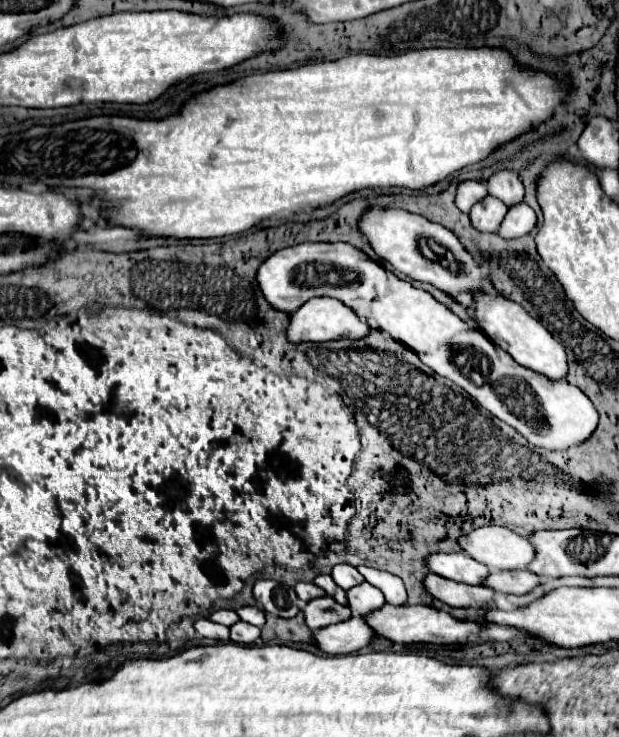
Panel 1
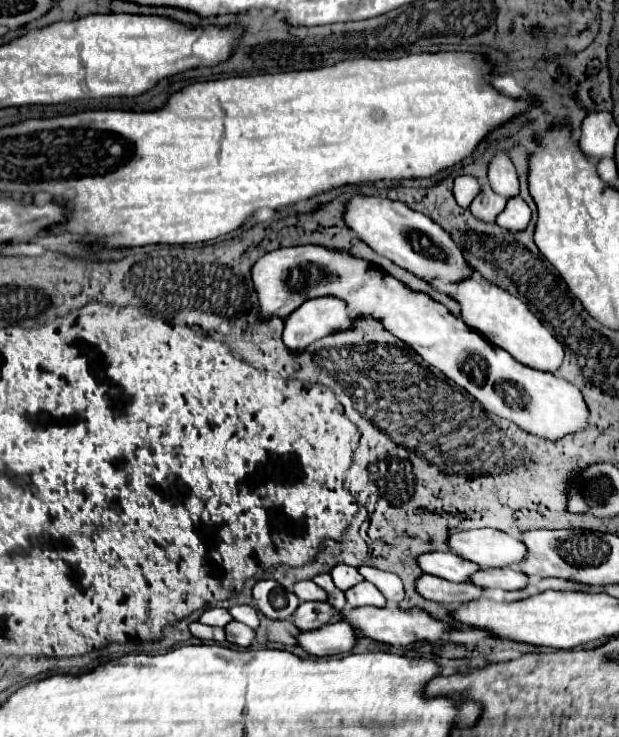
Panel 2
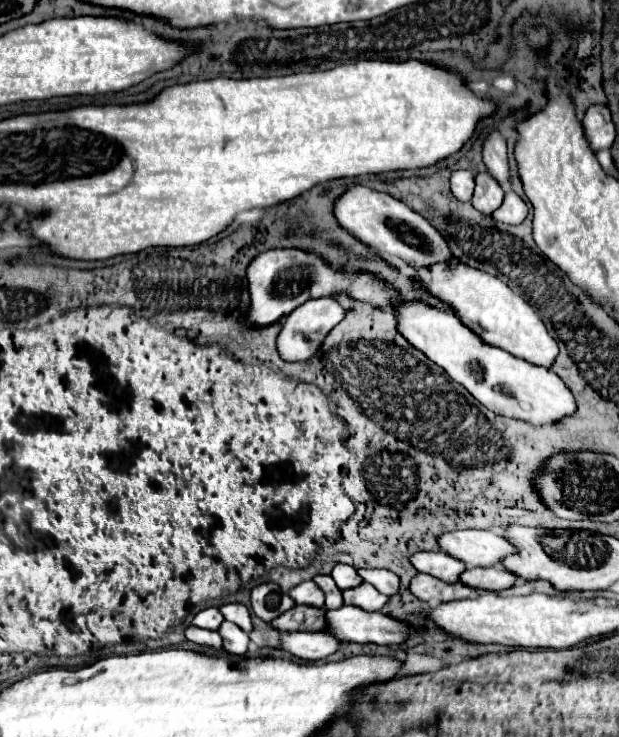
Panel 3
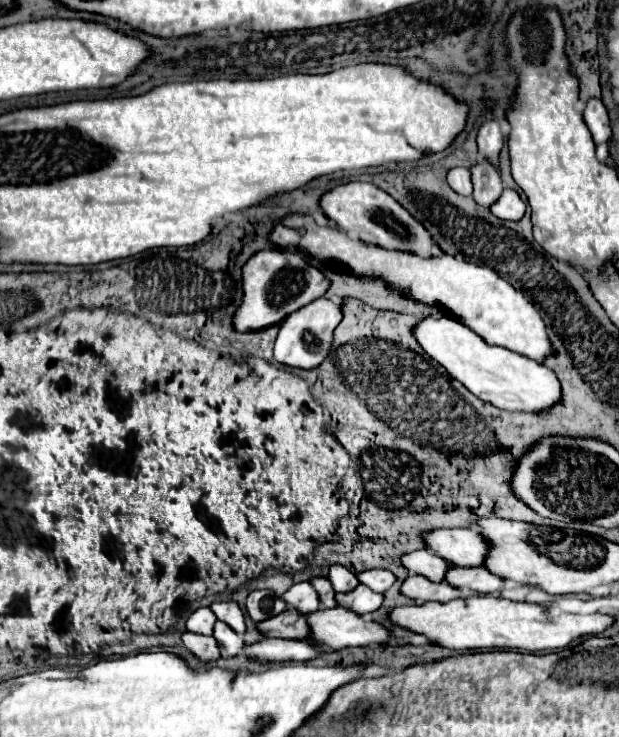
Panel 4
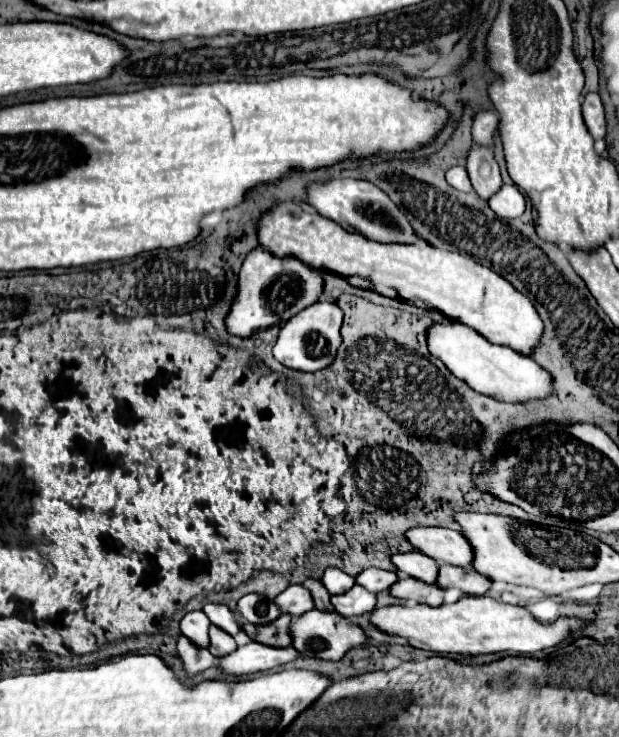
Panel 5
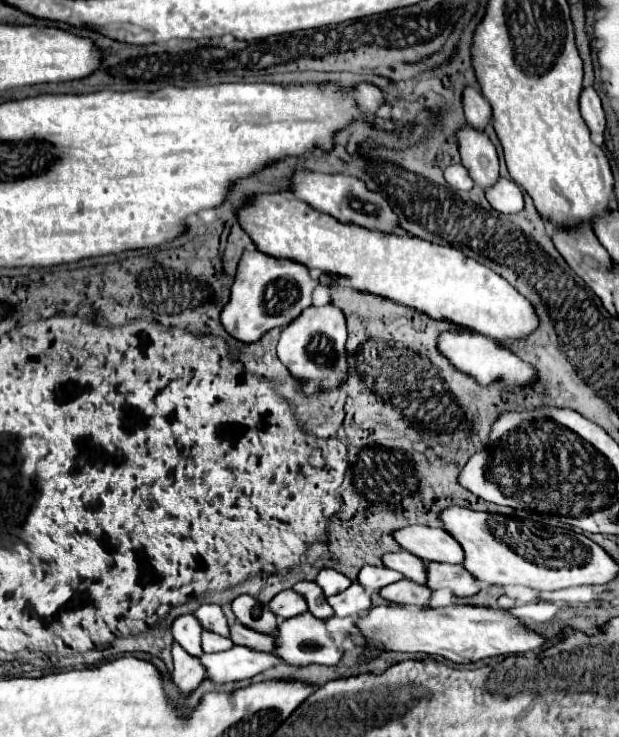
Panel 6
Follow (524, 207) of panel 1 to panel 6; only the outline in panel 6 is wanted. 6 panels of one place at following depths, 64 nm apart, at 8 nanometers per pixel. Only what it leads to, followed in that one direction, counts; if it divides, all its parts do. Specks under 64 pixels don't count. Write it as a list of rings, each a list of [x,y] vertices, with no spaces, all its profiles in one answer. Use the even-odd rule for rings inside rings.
[[[500,176],[490,188],[484,190],[484,194],[486,194],[486,200],[492,204],[492,208],[498,212],[516,214],[524,208],[522,192],[520,192],[518,184],[510,178]]]

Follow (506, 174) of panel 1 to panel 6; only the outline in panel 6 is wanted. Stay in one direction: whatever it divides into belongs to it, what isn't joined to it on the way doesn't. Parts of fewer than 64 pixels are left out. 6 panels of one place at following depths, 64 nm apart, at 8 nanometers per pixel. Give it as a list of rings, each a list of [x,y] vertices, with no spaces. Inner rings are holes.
[[[464,86],[462,106],[464,106],[464,116],[468,124],[472,124],[474,128],[486,128],[486,124],[492,120],[490,104],[482,98],[482,94],[474,86]]]

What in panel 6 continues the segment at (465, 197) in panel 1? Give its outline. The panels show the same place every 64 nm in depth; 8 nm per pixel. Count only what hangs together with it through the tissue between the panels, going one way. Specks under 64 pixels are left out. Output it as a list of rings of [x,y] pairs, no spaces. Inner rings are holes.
[[[452,164],[444,170],[446,182],[456,190],[470,190],[474,186],[474,180],[470,178],[468,170],[462,164]]]

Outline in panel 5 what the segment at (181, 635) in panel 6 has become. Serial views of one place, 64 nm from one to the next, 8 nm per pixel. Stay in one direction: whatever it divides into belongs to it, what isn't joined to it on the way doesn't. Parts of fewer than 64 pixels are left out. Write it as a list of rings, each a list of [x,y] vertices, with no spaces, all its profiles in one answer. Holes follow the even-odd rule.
[[[200,610],[188,612],[180,620],[182,636],[186,636],[196,648],[206,648],[208,646],[208,628],[210,628],[208,626],[208,618]]]

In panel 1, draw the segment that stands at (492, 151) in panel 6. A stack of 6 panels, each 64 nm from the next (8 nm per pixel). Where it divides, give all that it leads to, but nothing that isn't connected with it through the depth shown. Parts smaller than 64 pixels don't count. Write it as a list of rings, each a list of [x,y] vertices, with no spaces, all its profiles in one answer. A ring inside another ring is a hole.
[[[488,194],[470,208],[470,220],[474,228],[480,228],[482,232],[496,232],[500,228],[500,220],[504,218],[506,210],[508,206],[502,200]]]

